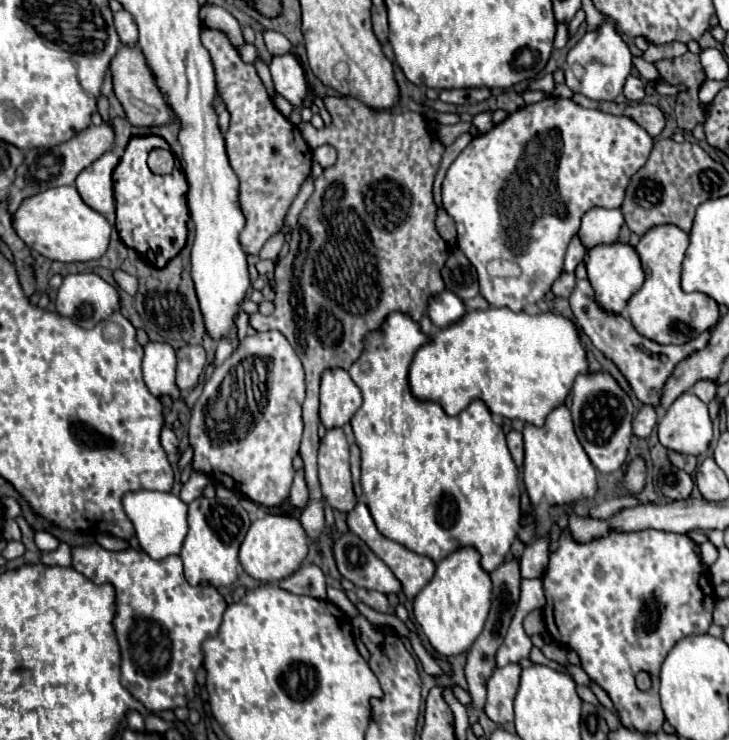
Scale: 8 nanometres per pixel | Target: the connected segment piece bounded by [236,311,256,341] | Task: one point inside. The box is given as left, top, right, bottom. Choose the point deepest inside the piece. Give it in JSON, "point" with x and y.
{"point":[244,329]}

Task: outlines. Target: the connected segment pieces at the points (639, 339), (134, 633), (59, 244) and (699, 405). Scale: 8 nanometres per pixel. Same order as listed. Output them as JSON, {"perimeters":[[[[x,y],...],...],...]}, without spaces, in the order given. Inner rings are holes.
{"perimeters":[[[[578,279],[576,281],[576,287],[574,287],[572,295],[570,295],[570,307],[572,307],[572,313],[574,313],[576,321],[580,323],[580,327],[584,329],[584,333],[590,337],[592,345],[598,351],[602,351],[604,357],[610,359],[620,369],[620,373],[630,383],[634,395],[642,403],[648,403],[648,405],[654,405],[654,407],[658,407],[660,395],[662,395],[662,387],[664,387],[666,379],[670,377],[670,373],[674,371],[674,367],[678,365],[678,361],[682,361],[684,357],[688,357],[692,351],[704,347],[708,343],[708,339],[710,339],[710,331],[704,331],[694,341],[690,341],[690,343],[686,343],[682,347],[654,343],[654,341],[646,339],[646,337],[642,337],[624,315],[606,313],[596,303],[594,291],[592,291],[588,279]]],[[[94,543],[90,547],[72,549],[72,557],[72,567],[76,571],[86,575],[94,583],[110,583],[116,589],[118,613],[114,619],[114,629],[122,651],[122,685],[152,713],[186,707],[188,701],[194,697],[196,671],[204,659],[202,643],[218,633],[222,613],[228,607],[224,597],[212,585],[188,585],[182,573],[182,559],[178,555],[156,561],[144,551],[126,549],[114,553]]],[[[74,185],[52,187],[40,195],[24,199],[12,215],[12,227],[32,251],[64,263],[100,259],[108,249],[112,231],[108,221],[82,201]]],[[[682,393],[660,419],[658,439],[666,449],[682,455],[704,453],[712,439],[708,407],[694,393]]]]}

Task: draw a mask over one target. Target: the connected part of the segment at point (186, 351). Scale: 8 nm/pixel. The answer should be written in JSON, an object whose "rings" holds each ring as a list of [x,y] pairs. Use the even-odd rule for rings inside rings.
{"rings":[[[184,345],[178,349],[178,369],[176,383],[180,389],[192,389],[198,385],[198,379],[206,365],[206,353],[200,345]]]}

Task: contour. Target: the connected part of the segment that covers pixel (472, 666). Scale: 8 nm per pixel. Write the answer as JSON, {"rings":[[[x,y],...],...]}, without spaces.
{"rings":[[[516,561],[504,563],[500,565],[496,571],[490,573],[492,583],[494,583],[494,591],[492,591],[492,607],[490,607],[490,615],[486,619],[484,631],[480,633],[480,637],[474,641],[470,653],[468,653],[468,663],[466,663],[466,679],[468,679],[468,693],[472,697],[472,707],[482,711],[484,709],[484,701],[486,701],[486,679],[492,675],[494,667],[496,667],[496,651],[504,641],[504,635],[508,631],[508,625],[512,621],[512,615],[516,611],[516,603],[518,603],[518,593],[520,593],[520,565]]]}

